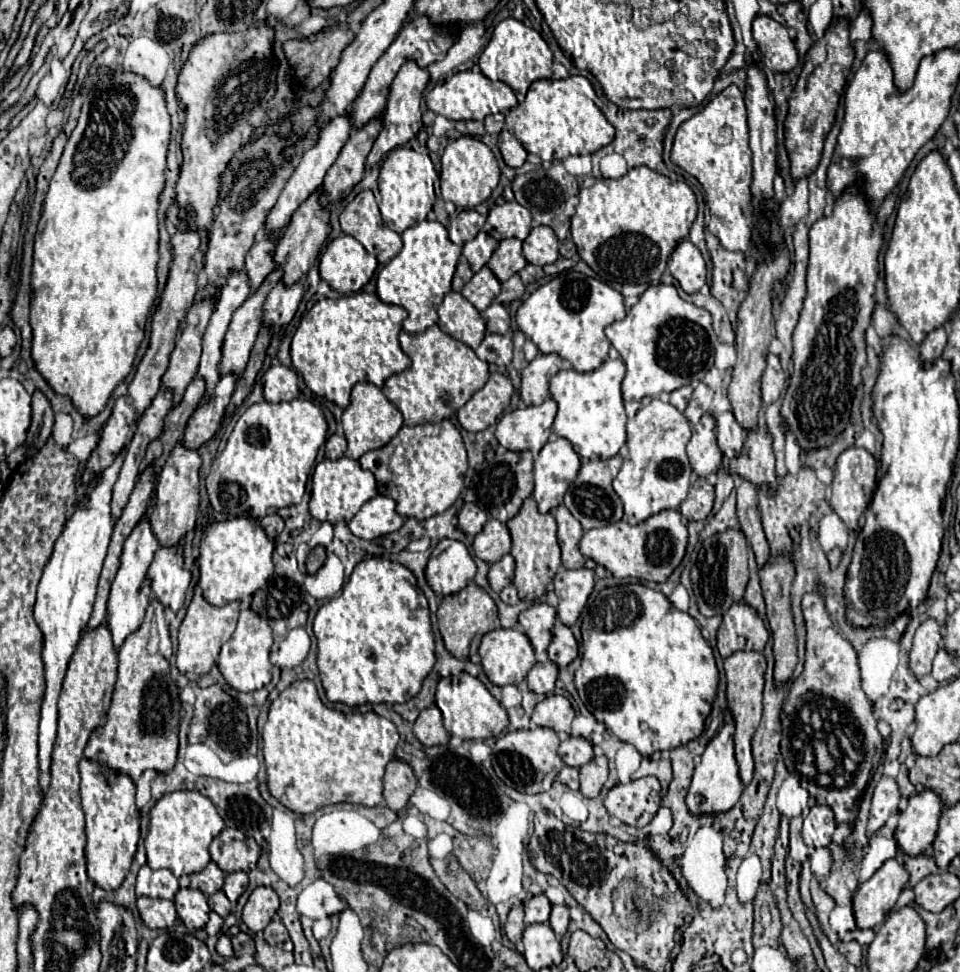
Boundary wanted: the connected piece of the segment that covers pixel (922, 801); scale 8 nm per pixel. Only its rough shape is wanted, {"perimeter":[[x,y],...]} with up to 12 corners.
{"perimeter":[[909,797],[895,829],[897,845],[919,855],[933,843],[941,797]]}

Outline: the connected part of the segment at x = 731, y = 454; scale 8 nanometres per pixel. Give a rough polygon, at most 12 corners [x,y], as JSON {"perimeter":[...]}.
{"perimeter":[[731,411],[717,417],[717,441],[727,459],[743,449],[745,429]]}

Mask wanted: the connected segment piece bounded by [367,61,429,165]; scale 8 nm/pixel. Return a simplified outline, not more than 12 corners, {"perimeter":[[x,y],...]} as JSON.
{"perimeter":[[407,61],[391,83],[383,129],[367,157],[377,165],[413,139],[429,71]]}

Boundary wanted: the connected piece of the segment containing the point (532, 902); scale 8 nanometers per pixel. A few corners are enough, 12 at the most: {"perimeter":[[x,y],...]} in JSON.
{"perimeter":[[535,895],[525,905],[525,923],[547,923],[551,903]]}

